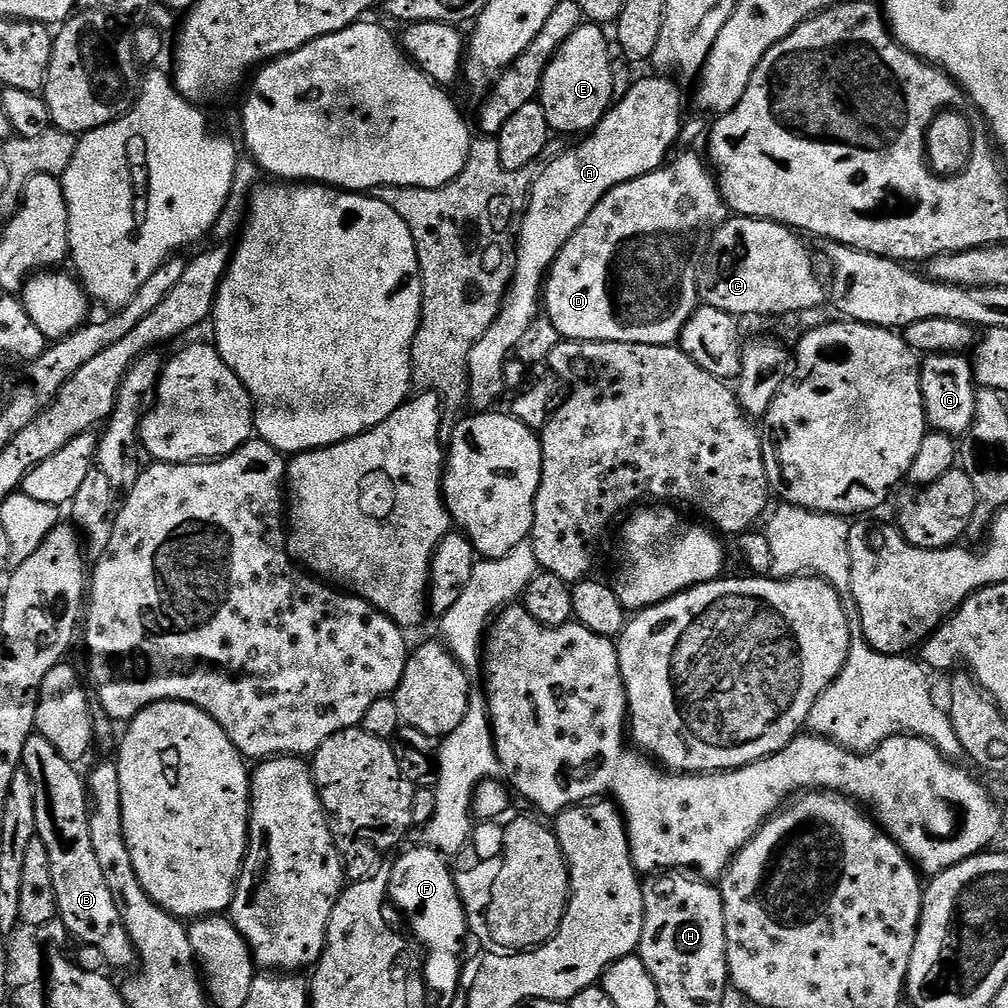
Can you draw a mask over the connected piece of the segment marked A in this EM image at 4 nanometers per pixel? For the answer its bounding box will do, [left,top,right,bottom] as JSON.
[467,74,682,413]

